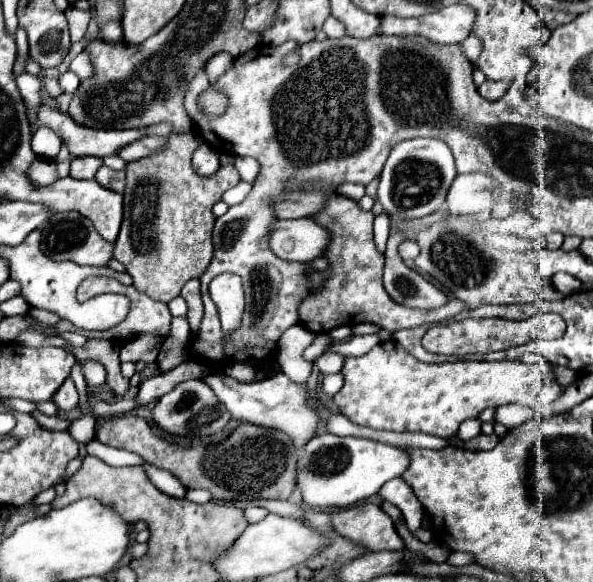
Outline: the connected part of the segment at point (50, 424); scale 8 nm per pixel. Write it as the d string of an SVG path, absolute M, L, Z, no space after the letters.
M34 411L32 417L34 417L44 429L52 429L52 431L68 429L68 423L70 423L70 421L68 421L66 417L62 417L62 415L52 415L52 417L48 417L48 415L40 413L40 411Z

